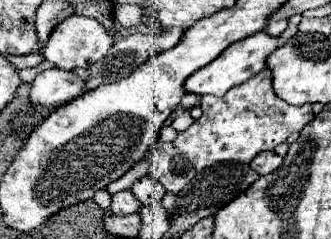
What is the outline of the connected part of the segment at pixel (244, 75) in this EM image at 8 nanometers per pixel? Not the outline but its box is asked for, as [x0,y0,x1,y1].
[186,16,300,96]

